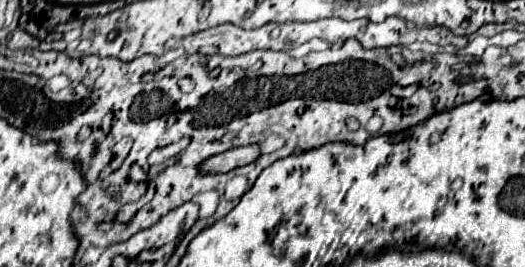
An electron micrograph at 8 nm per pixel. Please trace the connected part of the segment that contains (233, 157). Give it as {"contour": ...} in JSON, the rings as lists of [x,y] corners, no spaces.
{"contour":[[[247,145],[247,147],[237,147],[237,149],[229,149],[221,155],[209,157],[203,165],[201,171],[203,173],[227,173],[235,167],[243,167],[249,165],[253,161],[257,161],[257,157],[261,155],[259,145]]]}

